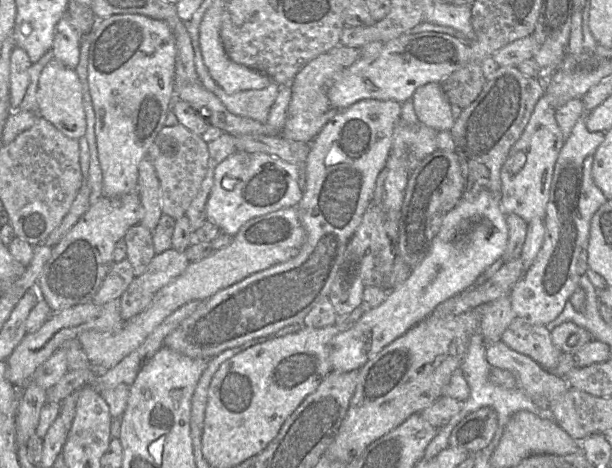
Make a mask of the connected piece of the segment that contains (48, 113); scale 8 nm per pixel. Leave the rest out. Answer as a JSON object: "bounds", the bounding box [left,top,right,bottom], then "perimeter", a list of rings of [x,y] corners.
{"bounds":[36,58,86,139],"perimeter":[[[53,58],[44,67],[39,77],[36,92],[38,115],[55,126],[65,136],[79,139],[86,132],[82,94],[83,84],[80,82],[75,69],[65,67]]]}

